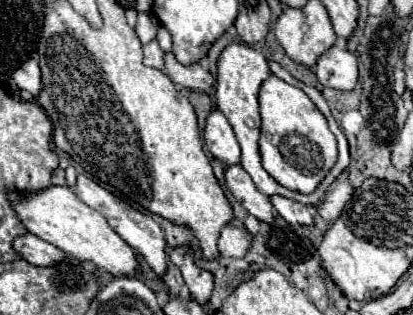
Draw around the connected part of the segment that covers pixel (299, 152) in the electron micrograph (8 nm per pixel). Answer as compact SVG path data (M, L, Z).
M274 75L262 83L258 101L262 115L260 155L264 169L282 187L298 193L312 193L334 167L338 157L336 137L328 129L326 117L318 113L318 107L302 89L292 87Z

